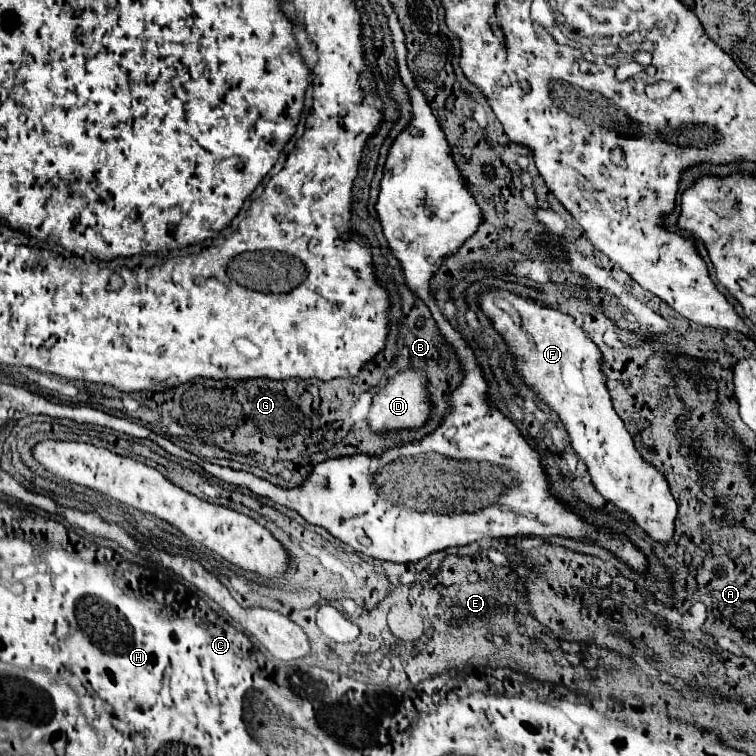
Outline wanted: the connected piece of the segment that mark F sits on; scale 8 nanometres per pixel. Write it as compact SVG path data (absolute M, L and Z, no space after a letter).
M486 287L480 293L480 309L506 341L522 383L558 415L574 453L586 463L596 491L608 503L628 513L648 537L668 545L674 537L674 521L678 513L676 501L664 475L640 457L632 435L612 407L602 371L604 357L600 347L574 321L574 317L532 297Z

